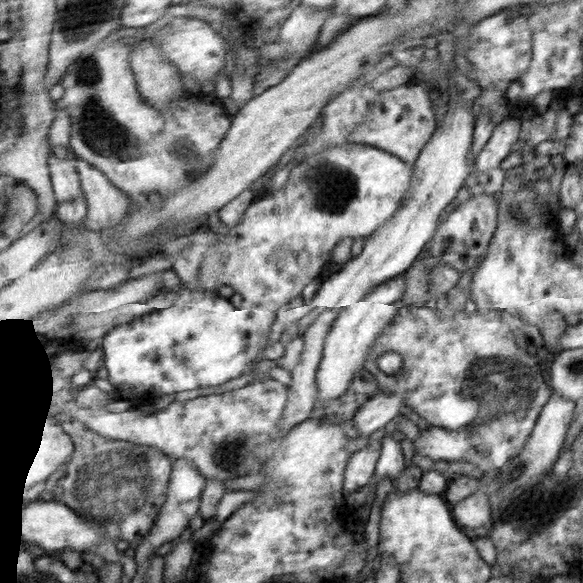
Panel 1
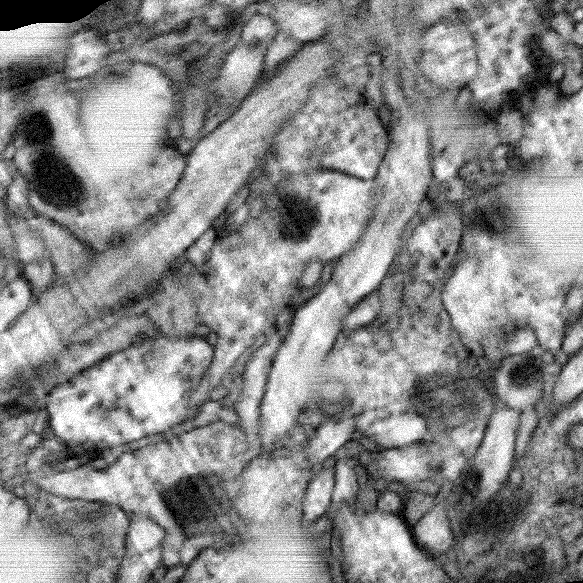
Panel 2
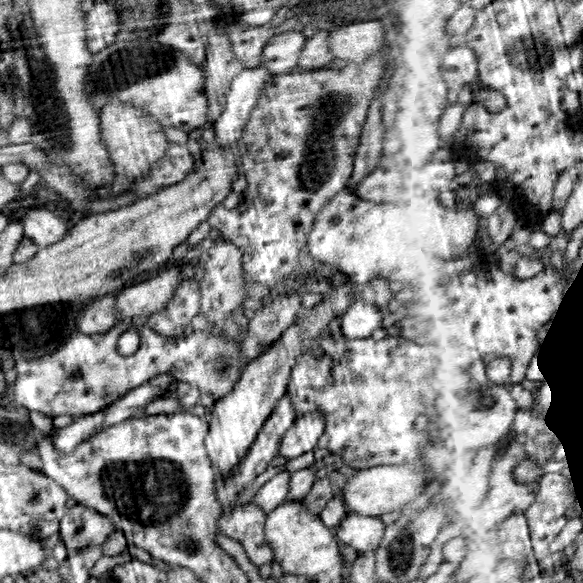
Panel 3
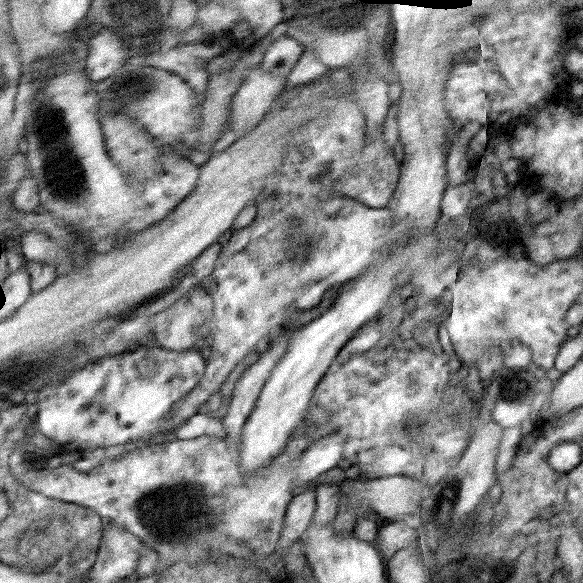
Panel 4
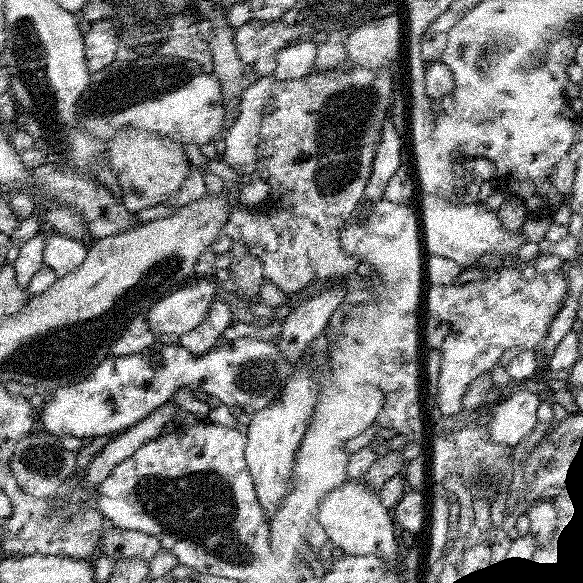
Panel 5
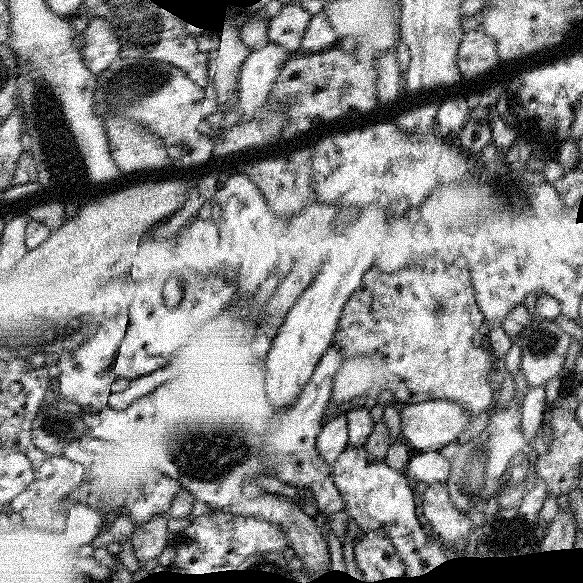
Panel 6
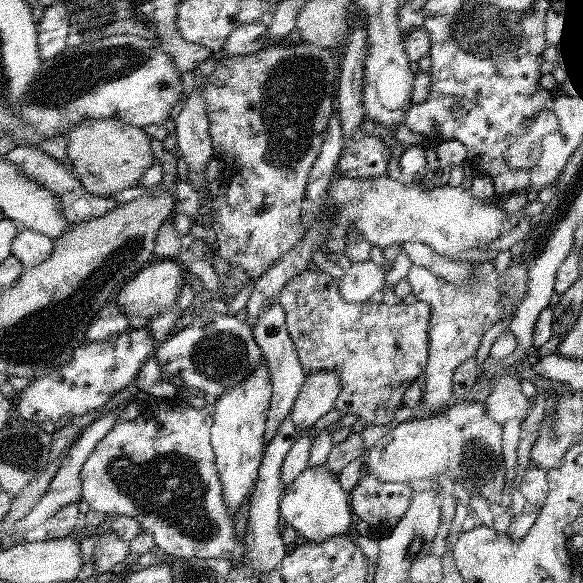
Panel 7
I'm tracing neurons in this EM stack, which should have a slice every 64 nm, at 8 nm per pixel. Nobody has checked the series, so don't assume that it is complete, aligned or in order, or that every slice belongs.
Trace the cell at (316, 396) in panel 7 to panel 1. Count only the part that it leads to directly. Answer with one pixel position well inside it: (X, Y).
(374, 417)

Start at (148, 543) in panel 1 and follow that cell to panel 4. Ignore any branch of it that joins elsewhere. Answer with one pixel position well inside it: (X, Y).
(119, 553)

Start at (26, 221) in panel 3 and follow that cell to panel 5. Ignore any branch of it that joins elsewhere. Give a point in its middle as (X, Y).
(64, 254)

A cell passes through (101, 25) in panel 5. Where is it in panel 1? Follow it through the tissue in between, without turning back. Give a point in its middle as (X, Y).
(149, 0)

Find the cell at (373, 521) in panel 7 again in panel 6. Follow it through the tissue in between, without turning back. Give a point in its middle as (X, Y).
(430, 468)

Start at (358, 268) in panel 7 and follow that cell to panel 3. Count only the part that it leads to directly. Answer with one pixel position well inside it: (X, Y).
(358, 322)

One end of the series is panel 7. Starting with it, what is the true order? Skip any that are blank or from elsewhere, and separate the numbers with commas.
7, 5, 3, 6, 4, 2, 1

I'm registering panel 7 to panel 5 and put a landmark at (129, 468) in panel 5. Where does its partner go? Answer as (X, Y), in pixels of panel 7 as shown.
(102, 452)

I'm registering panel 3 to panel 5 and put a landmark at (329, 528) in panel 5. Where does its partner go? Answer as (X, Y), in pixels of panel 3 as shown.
(272, 541)

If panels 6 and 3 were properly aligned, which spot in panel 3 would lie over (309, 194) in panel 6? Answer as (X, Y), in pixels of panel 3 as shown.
(292, 258)

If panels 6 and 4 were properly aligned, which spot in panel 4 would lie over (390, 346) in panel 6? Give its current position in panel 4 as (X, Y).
(363, 421)

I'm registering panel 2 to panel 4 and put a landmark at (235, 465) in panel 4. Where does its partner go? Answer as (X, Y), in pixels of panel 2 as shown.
(253, 448)

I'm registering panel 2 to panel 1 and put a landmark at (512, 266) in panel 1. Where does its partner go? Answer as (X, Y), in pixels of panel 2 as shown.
(482, 272)

